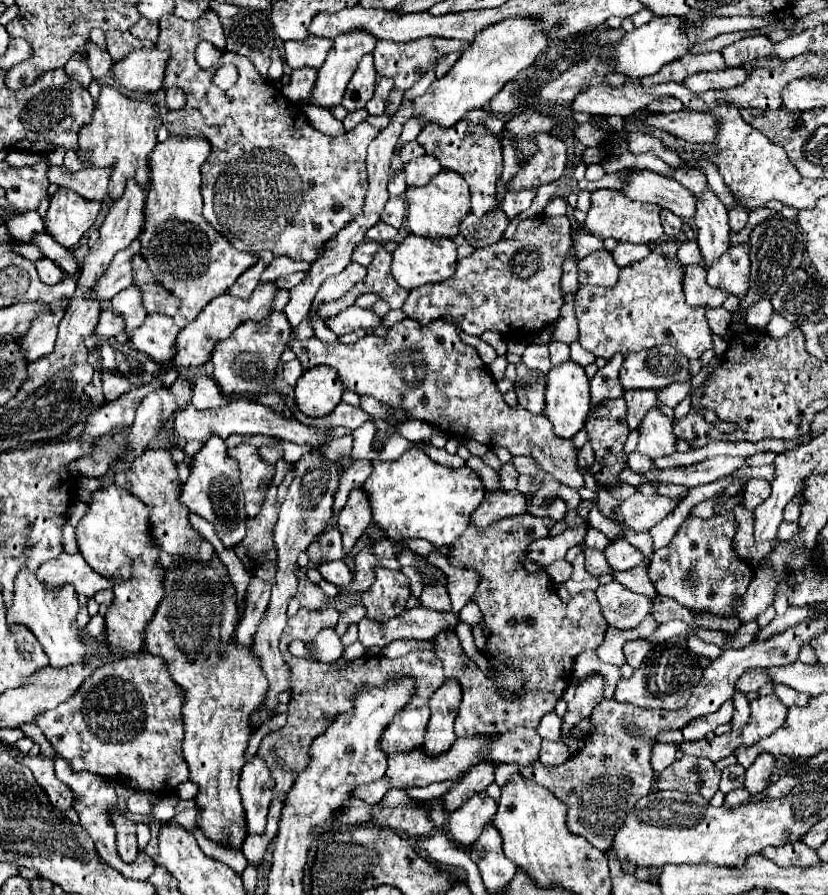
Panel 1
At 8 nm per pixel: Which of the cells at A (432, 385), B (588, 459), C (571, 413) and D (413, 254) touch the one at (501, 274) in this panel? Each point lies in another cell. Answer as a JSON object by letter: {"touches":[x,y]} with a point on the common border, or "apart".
{"A":{"touches":[421,323]},"B":"apart","C":"apart","D":{"touches":[439,281]}}

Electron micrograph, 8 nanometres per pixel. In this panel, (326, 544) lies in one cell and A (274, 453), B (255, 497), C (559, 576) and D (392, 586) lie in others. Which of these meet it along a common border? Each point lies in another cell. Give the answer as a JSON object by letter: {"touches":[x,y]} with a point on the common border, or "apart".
{"A":"apart","B":"apart","C":"apart","D":"apart"}

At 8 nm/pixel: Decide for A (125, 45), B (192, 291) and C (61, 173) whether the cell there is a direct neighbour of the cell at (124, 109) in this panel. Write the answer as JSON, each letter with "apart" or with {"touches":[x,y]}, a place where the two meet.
{"A":"apart","B":{"touches":[149,168]},"C":{"touches":[109,176]}}

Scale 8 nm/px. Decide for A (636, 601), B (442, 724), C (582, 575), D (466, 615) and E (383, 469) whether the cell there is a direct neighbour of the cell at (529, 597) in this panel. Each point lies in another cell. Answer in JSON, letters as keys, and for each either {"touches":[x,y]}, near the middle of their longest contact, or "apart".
{"A":{"touches":[600,609]},"B":{"touches":[459,702]},"C":{"touches":[583,590]},"D":{"touches":[479,608]},"E":{"touches":[459,535]}}

